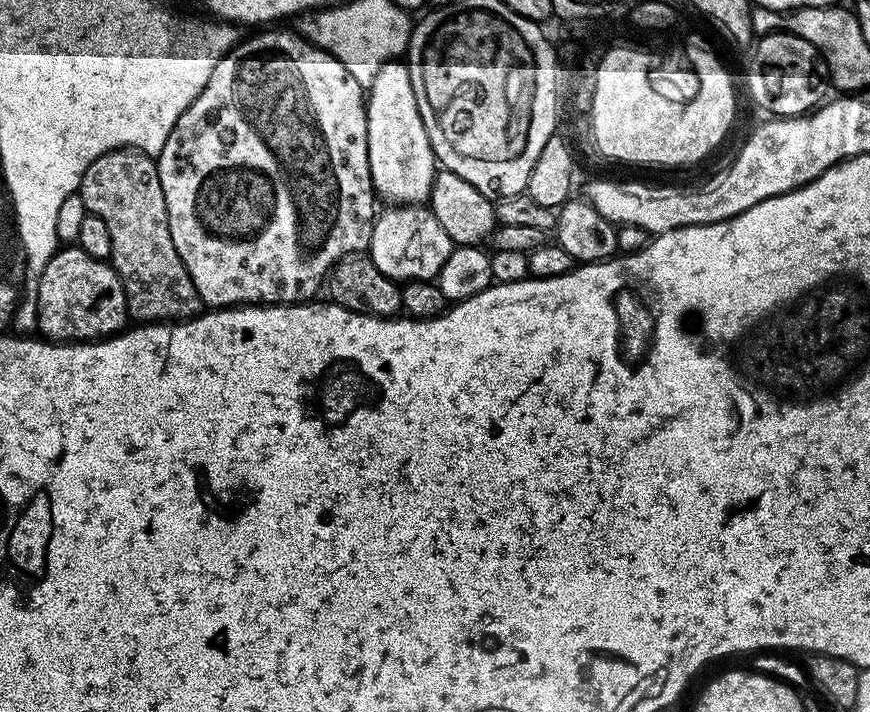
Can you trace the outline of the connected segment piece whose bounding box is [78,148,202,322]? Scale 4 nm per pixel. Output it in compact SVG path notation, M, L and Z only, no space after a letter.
M119 148L102 154L82 174L78 195L84 203L85 213L102 218L110 230L112 247L111 265L118 274L126 294L129 317L136 322L179 322L202 311L202 301L178 250L174 250L174 238L170 238L170 218L166 210L166 194L162 194L162 182L158 178L156 161L136 148Z

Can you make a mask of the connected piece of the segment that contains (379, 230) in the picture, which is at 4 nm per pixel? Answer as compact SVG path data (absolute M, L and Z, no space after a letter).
M388 206L376 217L372 226L372 240L368 244L370 258L382 274L397 282L414 280L435 281L436 275L446 266L453 250L451 238L438 226L428 206Z

